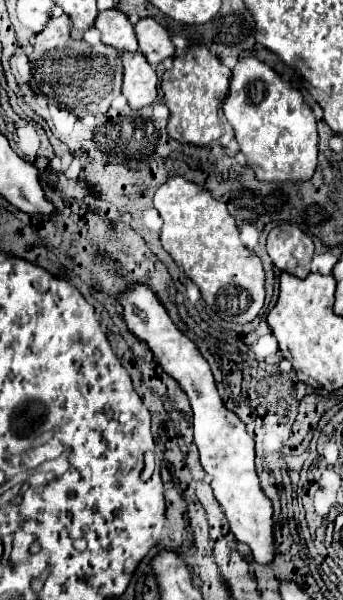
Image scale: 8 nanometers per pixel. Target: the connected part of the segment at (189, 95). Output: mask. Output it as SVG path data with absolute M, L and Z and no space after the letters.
M189 45L183 55L173 57L173 67L165 71L161 89L165 95L165 105L171 111L167 131L173 139L193 145L209 145L211 141L221 141L223 147L233 139L221 117L221 105L227 97L231 79L231 69L227 69L215 55L209 53L205 45Z

